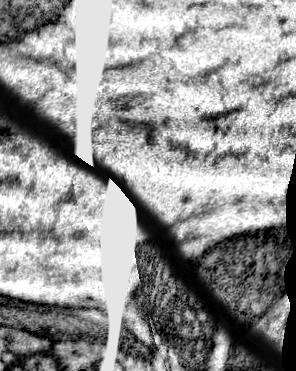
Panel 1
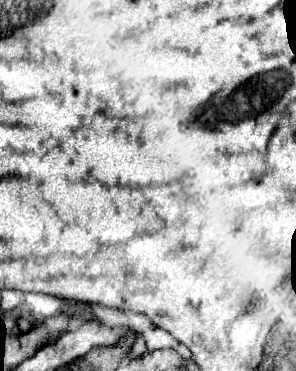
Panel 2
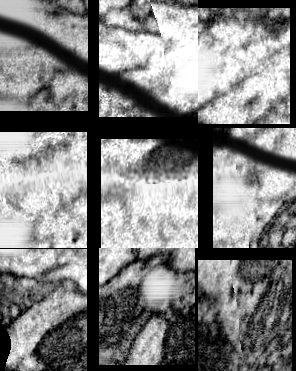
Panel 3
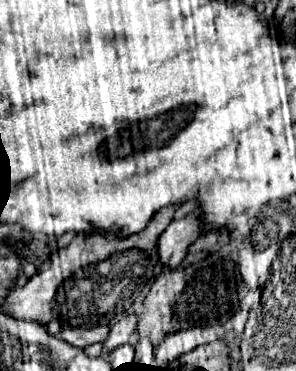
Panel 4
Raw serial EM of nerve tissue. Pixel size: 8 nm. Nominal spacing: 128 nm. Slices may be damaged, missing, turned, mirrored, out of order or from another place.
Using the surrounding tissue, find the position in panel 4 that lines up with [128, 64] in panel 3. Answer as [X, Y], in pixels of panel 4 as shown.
[150, 6]

